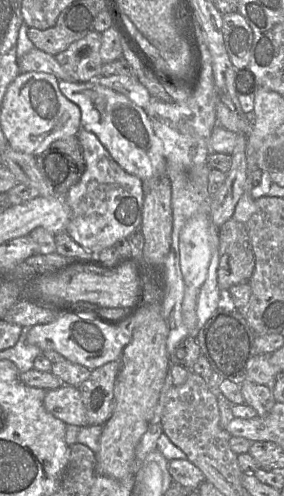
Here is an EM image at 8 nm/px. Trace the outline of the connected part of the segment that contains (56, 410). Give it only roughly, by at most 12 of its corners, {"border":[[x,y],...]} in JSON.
{"border":[[78,387],[46,390],[47,412],[67,425],[88,426]]}

